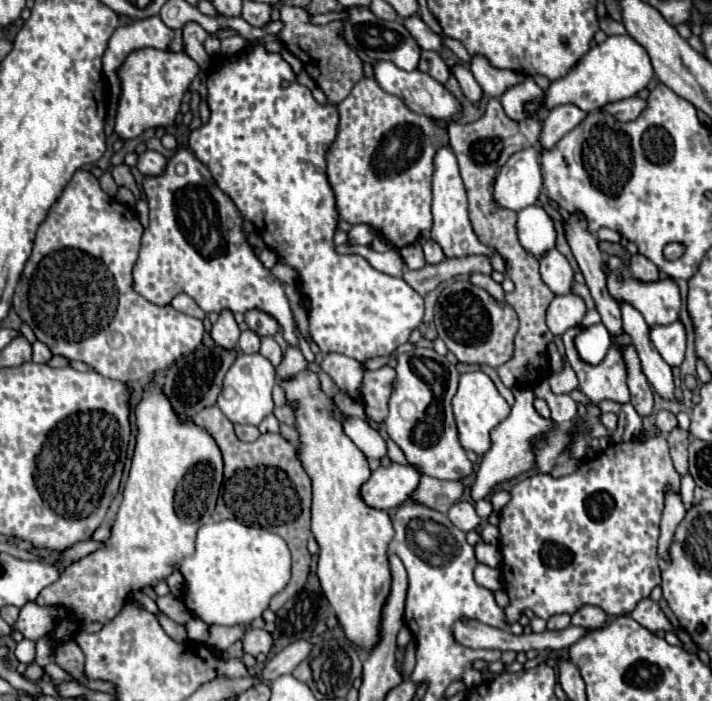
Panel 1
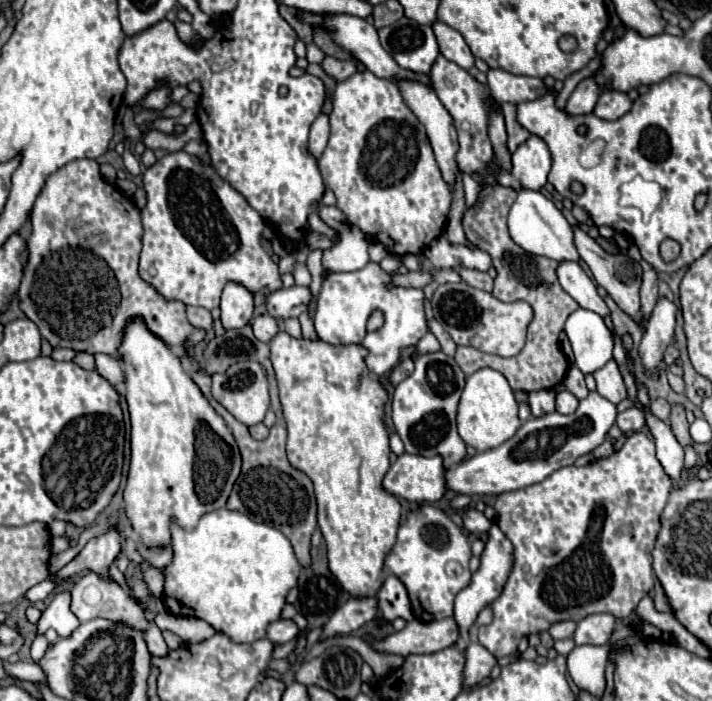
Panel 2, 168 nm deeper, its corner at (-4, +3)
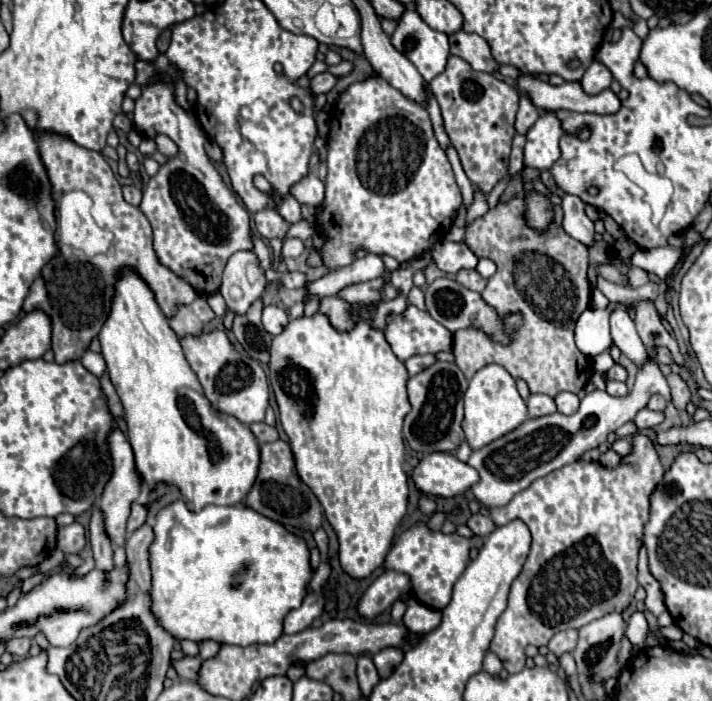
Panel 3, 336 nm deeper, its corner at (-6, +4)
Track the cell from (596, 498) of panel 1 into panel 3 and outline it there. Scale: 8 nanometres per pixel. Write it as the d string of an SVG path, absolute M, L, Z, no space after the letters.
M636 434L632 454L622 458L616 468L604 468L600 462L576 460L556 472L550 472L548 476L536 478L506 506L490 510L490 518L496 526L522 518L532 532L532 550L520 576L512 582L508 608L498 618L496 634L490 644L490 652L500 658L508 674L516 674L526 666L524 650L528 644L534 644L536 648L546 646L556 632L570 628L578 630L610 612L624 612L624 608L632 602L638 588L638 548L642 542L644 524L648 522L648 496L660 482L662 474L664 468L656 454L654 442L644 434Z

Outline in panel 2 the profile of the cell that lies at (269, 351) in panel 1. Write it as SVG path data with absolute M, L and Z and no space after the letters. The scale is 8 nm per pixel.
M278 333L270 341L270 353L288 427L288 459L314 483L318 501L318 527L328 549L328 569L350 597L376 597L382 587L384 559L396 543L400 521L398 499L382 489L382 477L390 465L388 431L382 421L388 393L384 385L368 373L364 363L366 351L362 345L334 347L326 345L324 341L294 339L288 333Z

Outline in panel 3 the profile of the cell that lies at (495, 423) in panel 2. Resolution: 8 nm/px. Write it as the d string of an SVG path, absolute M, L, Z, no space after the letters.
M488 364L474 374L474 378L470 380L470 386L464 394L464 420L462 420L462 428L464 428L466 440L472 450L478 450L478 448L498 440L500 436L512 432L526 418L528 418L526 402L518 394L514 378L508 374L506 368L502 368L498 364Z

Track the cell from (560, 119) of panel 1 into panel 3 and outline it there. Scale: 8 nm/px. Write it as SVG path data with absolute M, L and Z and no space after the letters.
M594 60L594 62L590 64L590 68L584 72L580 84L582 84L584 92L588 92L588 94L598 94L598 92L610 88L612 78L614 78L612 72L610 72L602 62Z

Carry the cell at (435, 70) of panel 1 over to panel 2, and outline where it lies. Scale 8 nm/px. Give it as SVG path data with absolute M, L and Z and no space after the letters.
M442 55L432 65L430 77L432 77L434 91L436 91L438 99L442 101L442 105L452 115L456 131L458 131L460 149L458 149L456 159L458 159L460 171L474 175L476 171L482 171L486 165L490 165L490 159L492 159L492 145L488 139L488 107L492 103L492 97L490 97L486 87L476 83L462 67L454 65L452 61L448 61Z

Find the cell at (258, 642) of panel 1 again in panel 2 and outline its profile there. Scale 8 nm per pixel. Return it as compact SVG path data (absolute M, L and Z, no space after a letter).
M280 619L274 621L272 625L268 625L266 629L266 639L272 643L288 643L298 635L298 627L294 621L290 619Z

